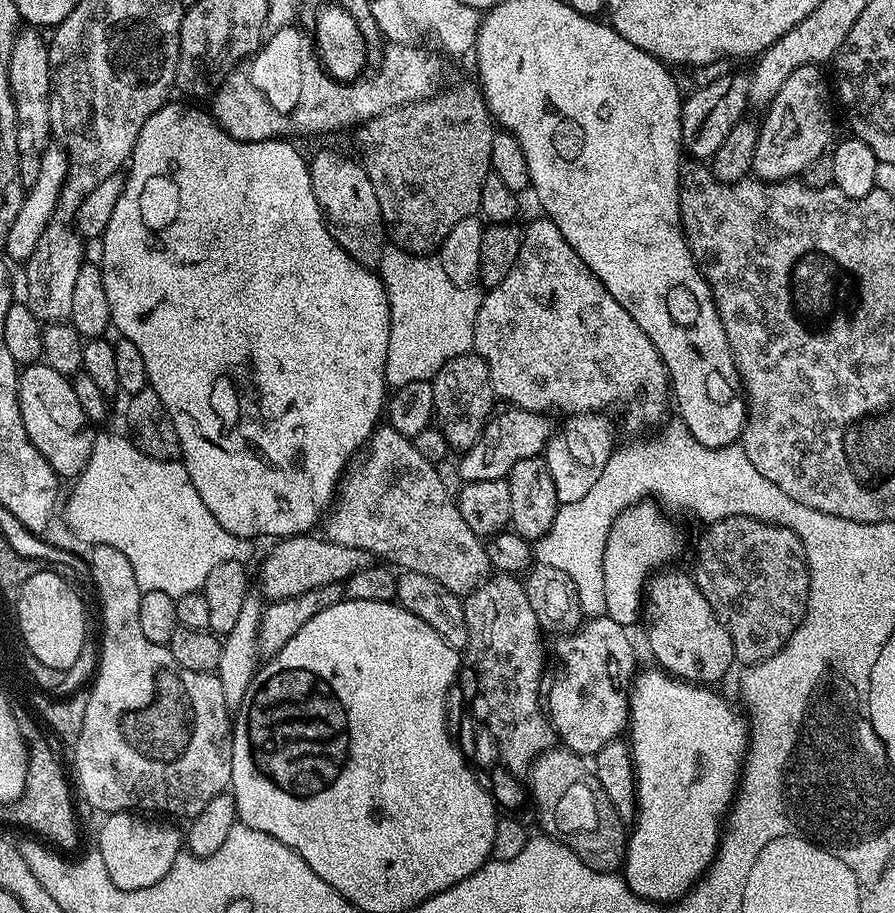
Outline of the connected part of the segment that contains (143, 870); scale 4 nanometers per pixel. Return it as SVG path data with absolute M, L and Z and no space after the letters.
M110 812L103 817L104 825L96 836L95 847L102 854L102 862L106 862L106 874L114 886L127 892L149 888L166 876L170 866L174 866L176 857L182 852L182 832L175 828L175 823L164 818L149 818L144 814L130 812Z

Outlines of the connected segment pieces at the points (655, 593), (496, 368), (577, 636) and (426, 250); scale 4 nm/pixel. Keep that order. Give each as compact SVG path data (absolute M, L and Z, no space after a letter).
M660 570L649 579L646 585L646 591L642 597L642 625L648 631L648 648L652 651L652 656L657 665L663 671L673 675L678 680L687 680L690 684L698 684L701 686L716 686L716 683L731 670L732 664L737 663L736 655L734 654L734 642L730 642L730 634L726 634L726 630L722 626L722 622L715 617L714 610L711 609L710 602L706 602L706 598L702 594L702 590L696 585L695 579L691 575L688 576L684 572L668 572L672 570Z
M539 219L530 221L528 229L526 227L523 229L518 258L514 262L513 268L510 269L510 274L506 274L506 278L502 278L502 282L497 288L487 289L480 301L472 346L476 355L484 359L490 370L493 393L499 399L501 396L504 402L511 407L525 408L531 412L545 414L553 414L552 412L564 412L563 414L595 412L600 414L608 410L604 408L610 407L611 404L624 404L625 410L628 411L624 416L624 424L632 431L632 434L644 434L649 430L659 429L665 419L664 411L670 408L670 385L664 359L658 354L654 342L650 342L650 338L646 338L642 326L638 326L638 322L634 322L634 318L630 318L627 310L612 297L610 290L606 290L606 286L590 270L590 266L586 266L586 262L582 262L582 258L578 258L578 254L570 246L570 242L566 242L566 238L562 238L562 230L558 230L558 226L554 226L552 220Z
M605 614L585 619L575 632L565 632L555 637L556 660L560 663L560 669L552 685L546 688L546 715L559 743L581 758L595 757L596 752L606 746L606 742L621 739L623 732L620 731L629 727L630 685L637 675L638 667L636 648L628 632L625 625L614 622Z
M475 83L460 84L457 88L450 88L437 92L435 96L431 96L428 100L416 100L413 104L403 104L397 108L390 109L388 112L383 112L382 115L375 116L372 120L364 121L359 129L359 132L361 131L360 140L364 143L362 163L364 169L368 172L370 182L374 186L374 194L378 194L380 217L384 219L387 239L391 243L398 245L402 250L406 250L415 256L439 253L446 234L450 234L450 230L454 230L454 226L458 226L458 222L462 222L462 218L470 218L479 213L480 199L482 198L482 182L486 182L486 178L492 171L490 146L494 146L497 129L494 127L494 117L488 110L488 103L484 100L483 92L480 91Z

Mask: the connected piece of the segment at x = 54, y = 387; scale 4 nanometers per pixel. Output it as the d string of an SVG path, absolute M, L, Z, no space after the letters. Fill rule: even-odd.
M43 362L21 367L18 375L20 377L18 382L18 406L22 414L22 426L26 426L26 434L30 438L30 442L34 442L38 454L42 454L42 458L46 458L46 462L50 462L50 466L55 470L57 476L61 478L79 476L83 468L90 462L94 426L86 418L86 414L82 411L82 405L78 403L78 398L74 395L74 386L71 379L58 374L58 370L54 370Z

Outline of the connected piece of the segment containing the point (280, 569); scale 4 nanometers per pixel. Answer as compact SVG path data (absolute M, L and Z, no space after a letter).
M305 534L302 536L285 536L268 552L268 557L260 564L259 595L265 601L294 598L294 594L306 594L306 590L314 590L317 586L343 584L358 570L371 568L374 557L365 549L354 546L339 545L323 535Z

